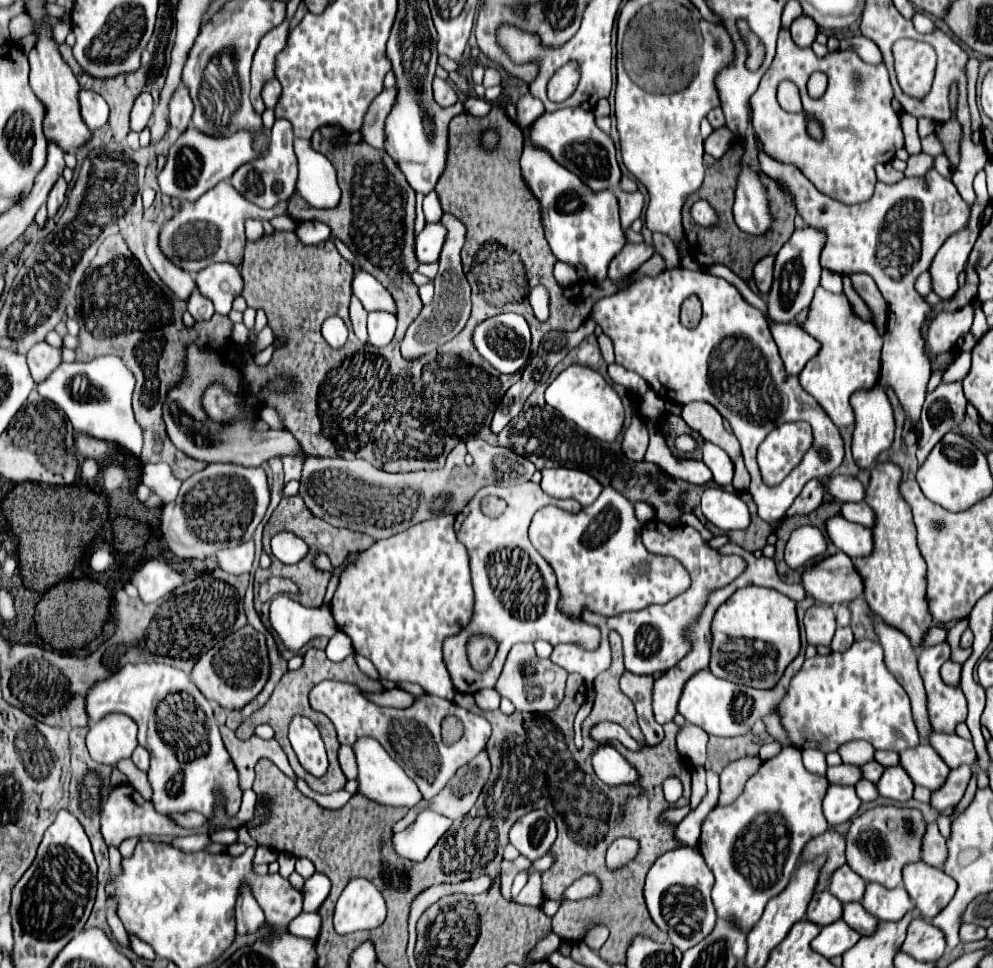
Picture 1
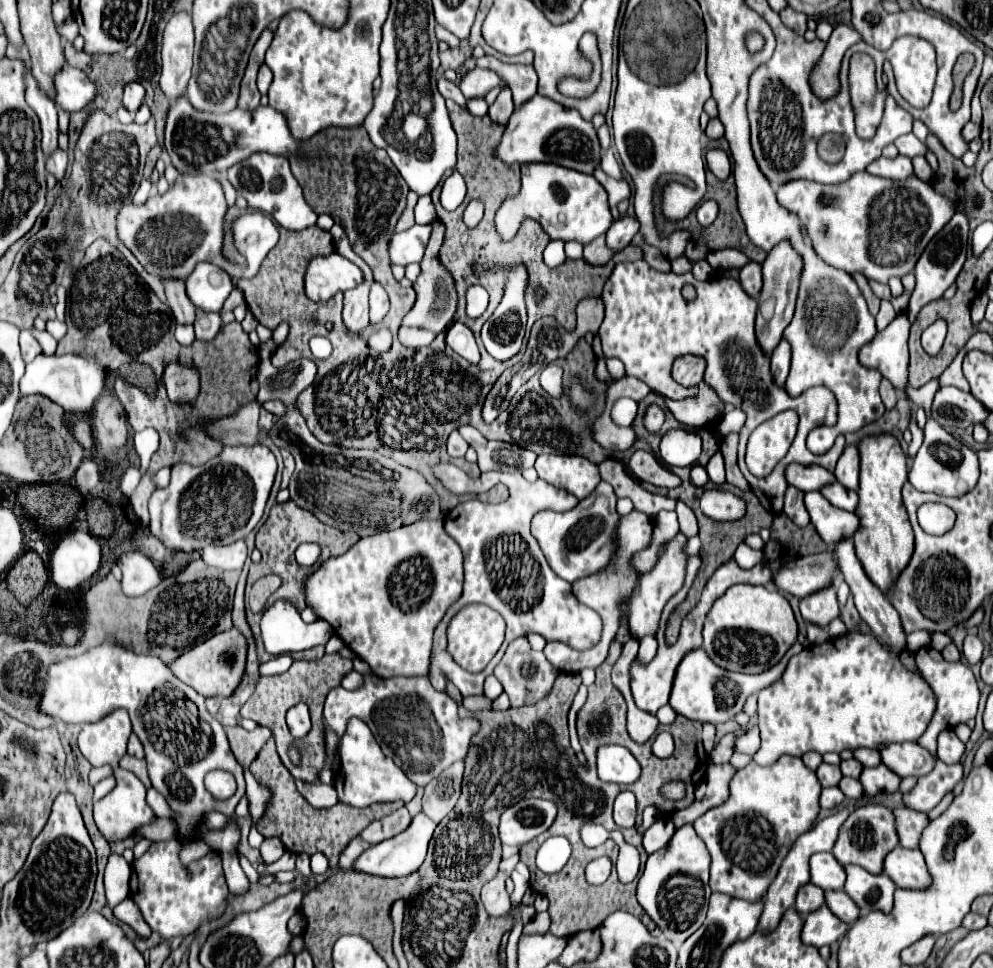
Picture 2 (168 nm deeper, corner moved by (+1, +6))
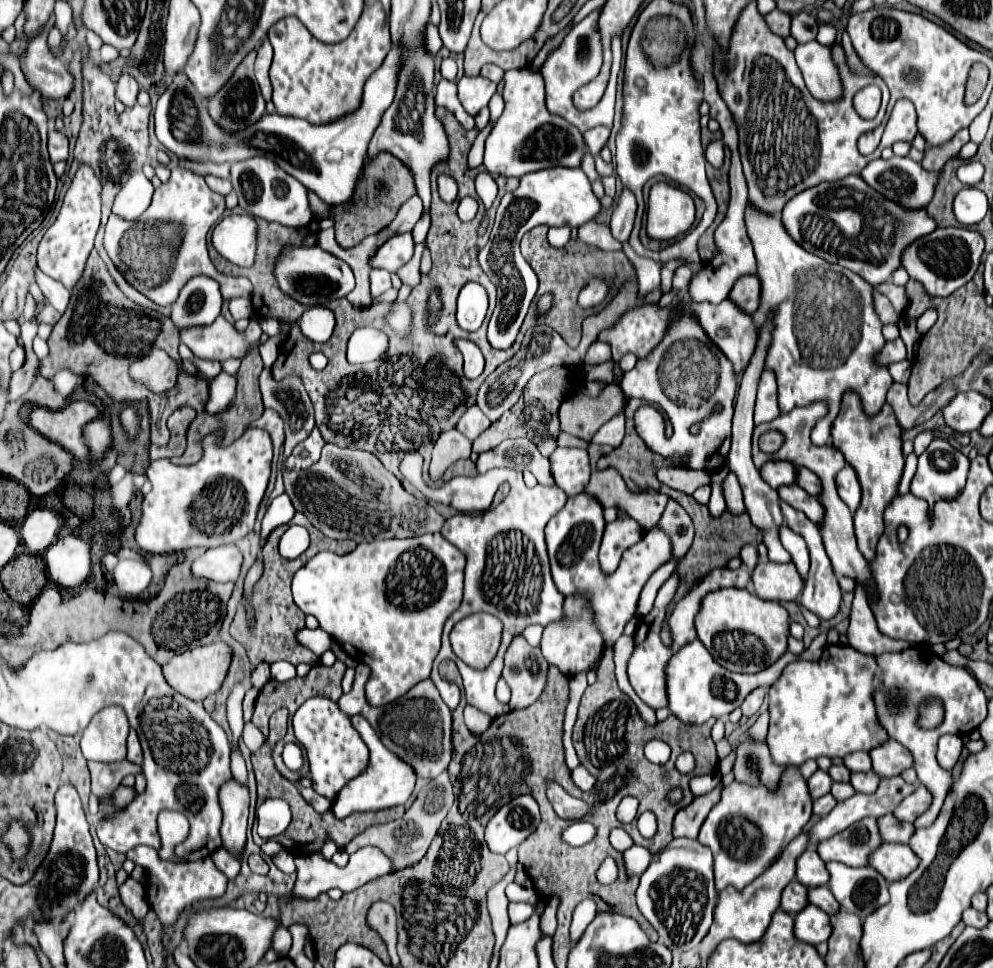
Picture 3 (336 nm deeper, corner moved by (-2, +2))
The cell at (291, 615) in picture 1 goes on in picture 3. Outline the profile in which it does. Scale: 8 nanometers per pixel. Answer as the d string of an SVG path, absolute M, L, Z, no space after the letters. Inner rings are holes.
M303 628L303 630L297 634L297 640L299 640L303 646L307 646L313 654L317 654L317 656L321 656L325 650L331 648L331 636L329 636L325 630L321 630L321 628L317 628L317 630Z

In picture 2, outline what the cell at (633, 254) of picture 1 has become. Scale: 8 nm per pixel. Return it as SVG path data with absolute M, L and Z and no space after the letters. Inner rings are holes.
M624 216L624 218L620 218L620 220L616 220L612 224L612 230L608 230L608 234L606 234L606 246L614 254L618 254L626 246L632 244L632 238L636 236L638 230L640 230L640 222L636 222L636 218L632 218L632 216Z

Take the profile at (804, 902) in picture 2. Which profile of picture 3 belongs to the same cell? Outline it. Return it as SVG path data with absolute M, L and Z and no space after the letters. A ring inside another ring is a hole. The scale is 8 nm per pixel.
M791 880L781 894L781 910L785 910L787 914L797 914L801 910L801 906L807 904L807 888L803 884L799 884L797 880Z

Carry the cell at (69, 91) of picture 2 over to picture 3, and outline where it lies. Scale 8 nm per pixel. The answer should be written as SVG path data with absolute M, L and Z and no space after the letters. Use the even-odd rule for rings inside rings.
M47 32L31 38L19 54L19 66L25 80L47 98L63 100L73 90L73 76L69 68L49 52Z

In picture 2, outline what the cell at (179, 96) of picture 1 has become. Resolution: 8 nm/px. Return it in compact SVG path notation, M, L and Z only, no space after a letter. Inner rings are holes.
M178 12L170 18L164 30L162 44L160 88L164 90L170 102L186 94L192 70L192 48L194 48L192 18L188 12Z

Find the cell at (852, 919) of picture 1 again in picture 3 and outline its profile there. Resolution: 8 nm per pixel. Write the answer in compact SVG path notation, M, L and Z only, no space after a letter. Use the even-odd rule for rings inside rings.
M817 886L811 888L807 892L807 900L815 906L819 906L823 912L827 912L829 916L835 914L835 910L839 908L839 904L835 904L835 898L831 898L831 890L827 890L827 886Z

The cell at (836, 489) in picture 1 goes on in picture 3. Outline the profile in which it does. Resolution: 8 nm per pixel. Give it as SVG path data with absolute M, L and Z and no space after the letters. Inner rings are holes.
M769 460L761 466L759 470L761 478L771 486L779 488L783 484L795 484L795 466L791 462L781 462L781 460Z

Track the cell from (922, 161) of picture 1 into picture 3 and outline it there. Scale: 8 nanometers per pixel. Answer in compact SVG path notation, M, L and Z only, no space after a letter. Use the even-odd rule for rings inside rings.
M959 130L949 142L945 142L941 146L927 148L925 156L921 160L921 166L925 170L941 170L945 166L945 162L949 162L961 150L961 146L965 142L969 142L969 132L967 130Z

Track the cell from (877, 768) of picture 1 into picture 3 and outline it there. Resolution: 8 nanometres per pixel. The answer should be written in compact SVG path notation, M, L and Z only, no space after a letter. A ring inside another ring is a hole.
M841 764L841 766L831 766L829 770L827 770L827 774L831 776L831 780L833 782L849 782L849 770Z

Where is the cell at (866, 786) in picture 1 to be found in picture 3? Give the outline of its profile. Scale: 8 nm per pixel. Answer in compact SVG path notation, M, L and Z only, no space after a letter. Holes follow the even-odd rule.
M833 782L833 784L831 784L831 794L833 794L833 798L839 802L839 800L847 800L851 794L855 794L855 790L853 790L851 784Z

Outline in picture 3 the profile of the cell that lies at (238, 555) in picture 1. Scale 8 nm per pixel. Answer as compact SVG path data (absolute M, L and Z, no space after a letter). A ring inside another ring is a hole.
M217 546L209 548L191 564L191 574L197 578L207 578L211 582L235 582L239 576L243 556L237 546Z

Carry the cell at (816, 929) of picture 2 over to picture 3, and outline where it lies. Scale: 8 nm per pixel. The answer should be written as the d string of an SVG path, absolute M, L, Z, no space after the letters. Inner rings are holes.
M807 904L801 912L795 914L793 932L801 942L807 942L813 946L819 942L827 942L827 938L831 936L829 916L823 914L823 910L819 910L817 906Z

